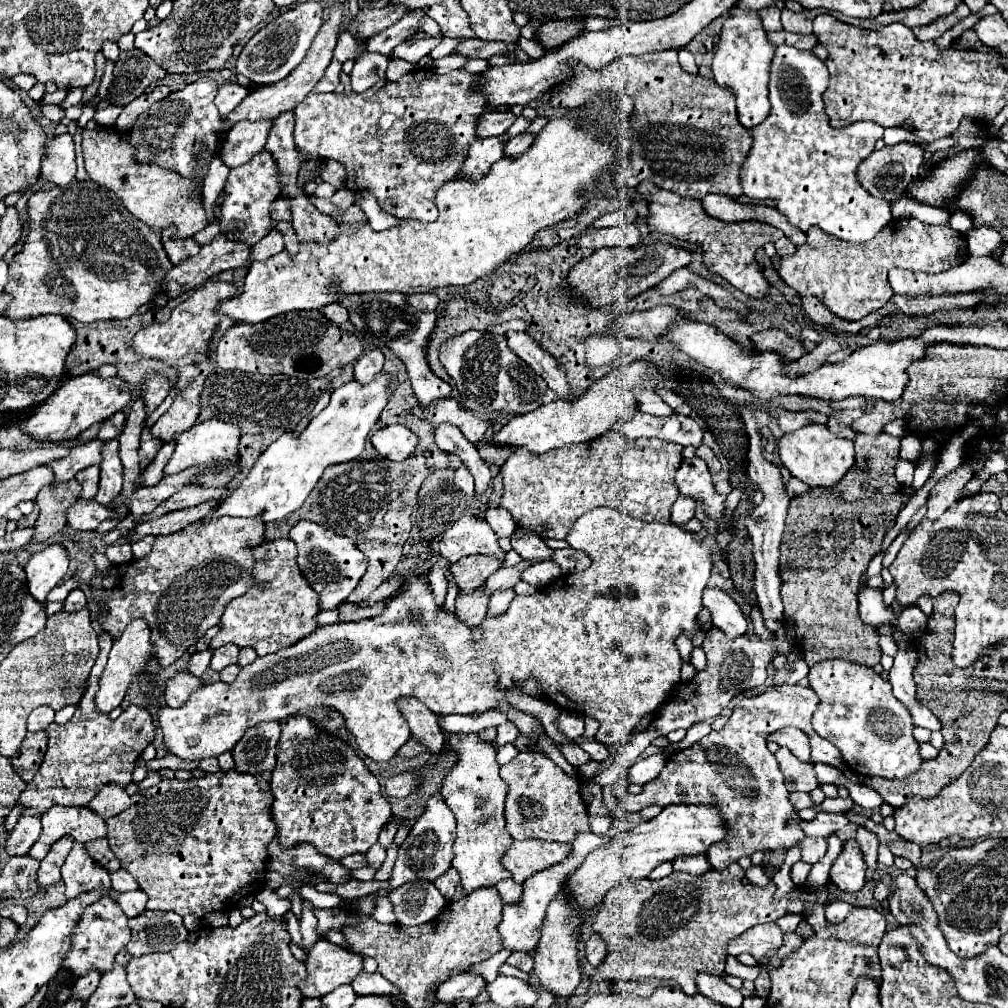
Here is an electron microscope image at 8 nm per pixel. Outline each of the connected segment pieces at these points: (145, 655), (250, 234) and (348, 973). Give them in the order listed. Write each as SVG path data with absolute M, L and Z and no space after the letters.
M134 620L124 634L114 642L110 656L108 656L108 664L100 676L100 688L96 692L96 712L104 712L108 714L110 710L120 706L123 697L126 695L130 683L135 677L143 673L145 665L151 660L152 644L150 644L150 630L146 626L144 620Z
M266 150L256 154L250 162L244 166L232 168L224 186L224 202L220 210L220 232L228 234L228 238L240 238L242 242L248 242L254 246L260 242L270 230L270 204L280 194L280 172L276 170L276 162L272 156L268 156Z
M328 940L316 942L308 952L308 978L300 982L302 998L320 998L336 986L350 984L364 968L362 956L348 952Z

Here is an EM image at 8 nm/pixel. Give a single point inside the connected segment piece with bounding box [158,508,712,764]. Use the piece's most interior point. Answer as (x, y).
(602, 642)

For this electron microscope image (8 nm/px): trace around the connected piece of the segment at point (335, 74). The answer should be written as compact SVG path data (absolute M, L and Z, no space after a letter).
M332 60L330 66L328 66L328 70L326 70L326 74L314 86L314 90L316 92L334 92L336 86L338 86L338 82L340 82L340 70L342 70L342 64L336 62L336 60Z

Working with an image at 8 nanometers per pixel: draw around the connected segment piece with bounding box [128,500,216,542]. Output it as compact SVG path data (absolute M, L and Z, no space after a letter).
M208 500L202 502L194 508L184 508L184 510L176 510L170 514L164 514L160 518L154 518L150 522L144 524L136 524L136 528L130 532L130 542L136 542L148 534L158 536L158 534L174 534L184 530L188 524L198 522L200 518L204 518L204 514L208 514L208 510L212 510L212 506L216 506L216 500Z

